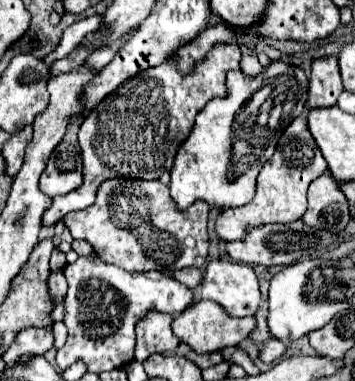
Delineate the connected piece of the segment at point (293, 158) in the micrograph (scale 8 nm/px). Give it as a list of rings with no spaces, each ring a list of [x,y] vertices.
[[[305,118],[293,120],[283,136],[279,138],[275,154],[265,162],[265,166],[259,172],[257,178],[257,194],[255,198],[241,206],[241,208],[231,208],[223,210],[217,218],[217,234],[225,242],[233,242],[237,238],[245,238],[245,230],[253,230],[253,226],[263,226],[263,224],[289,224],[301,220],[301,214],[305,214],[305,192],[307,186],[319,178],[327,170],[327,162],[323,160],[319,146],[313,142]]]

